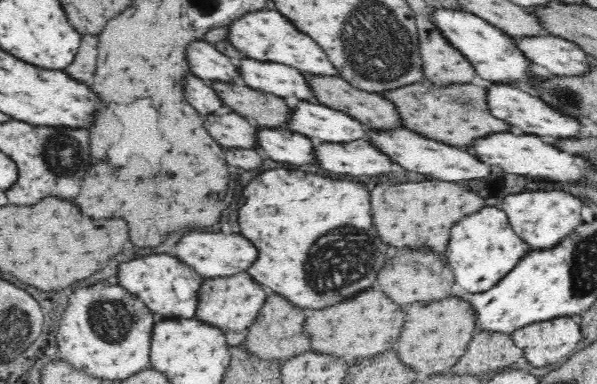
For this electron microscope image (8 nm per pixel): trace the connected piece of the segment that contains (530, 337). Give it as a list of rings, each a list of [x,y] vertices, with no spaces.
[[[553,319],[549,323],[535,323],[511,333],[513,343],[527,351],[525,359],[533,367],[545,367],[557,363],[565,355],[571,355],[581,339],[579,325],[571,319]]]

